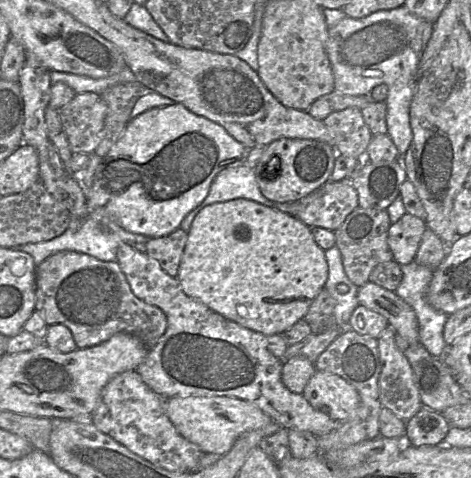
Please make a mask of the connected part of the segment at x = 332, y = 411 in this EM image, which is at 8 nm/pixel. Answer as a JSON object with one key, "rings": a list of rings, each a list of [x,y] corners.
{"rings":[[[317,370],[308,381],[302,395],[315,410],[325,413],[334,421],[346,421],[353,417],[360,404],[359,393],[352,385],[335,374]]]}

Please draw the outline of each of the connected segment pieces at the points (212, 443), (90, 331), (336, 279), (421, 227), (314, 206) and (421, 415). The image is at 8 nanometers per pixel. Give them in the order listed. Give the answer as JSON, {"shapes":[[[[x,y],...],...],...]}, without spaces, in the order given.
{"shapes":[[[[188,396],[165,399],[165,411],[176,430],[204,453],[223,456],[242,434],[263,428],[272,422],[259,407],[239,398]]],[[[75,251],[57,252],[37,265],[35,310],[48,326],[65,325],[71,331],[78,348],[99,345],[117,333],[129,333],[137,336],[150,349],[167,330],[165,313],[134,295],[117,261],[101,261]]],[[[336,245],[324,253],[328,264],[328,279],[324,288],[335,300],[334,316],[337,327],[349,327],[350,317],[359,306],[359,287],[345,274],[341,253]]],[[[405,213],[389,228],[387,243],[393,254],[393,260],[399,265],[414,261],[422,235],[427,226],[425,220]]],[[[343,179],[340,181],[327,181],[326,183],[324,183],[322,186],[320,186],[319,188],[317,188],[316,190],[314,190],[312,193],[308,194],[307,196],[294,201],[294,202],[283,202],[283,203],[290,203],[291,205],[291,216],[296,217],[297,219],[299,219],[302,223],[304,223],[305,225],[307,225],[308,227],[320,227],[320,228],[324,228],[327,229],[329,231],[335,231],[337,230],[342,223],[345,221],[346,217],[356,208],[358,207],[358,194],[357,191],[355,190],[354,186],[352,185],[351,179]]],[[[425,407],[405,424],[405,441],[415,447],[441,445],[451,427],[441,413]]]]}

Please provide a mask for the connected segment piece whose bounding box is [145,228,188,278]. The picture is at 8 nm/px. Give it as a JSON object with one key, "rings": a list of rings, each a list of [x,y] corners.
{"rings":[[[178,228],[169,235],[151,238],[145,244],[146,254],[155,259],[167,274],[176,278],[187,236],[187,232]]]}

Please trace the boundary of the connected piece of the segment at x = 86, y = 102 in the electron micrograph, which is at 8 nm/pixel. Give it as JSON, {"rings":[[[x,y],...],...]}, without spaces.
{"rings":[[[78,93],[59,110],[60,121],[73,154],[91,155],[100,142],[107,113],[107,106],[100,95]]]}

